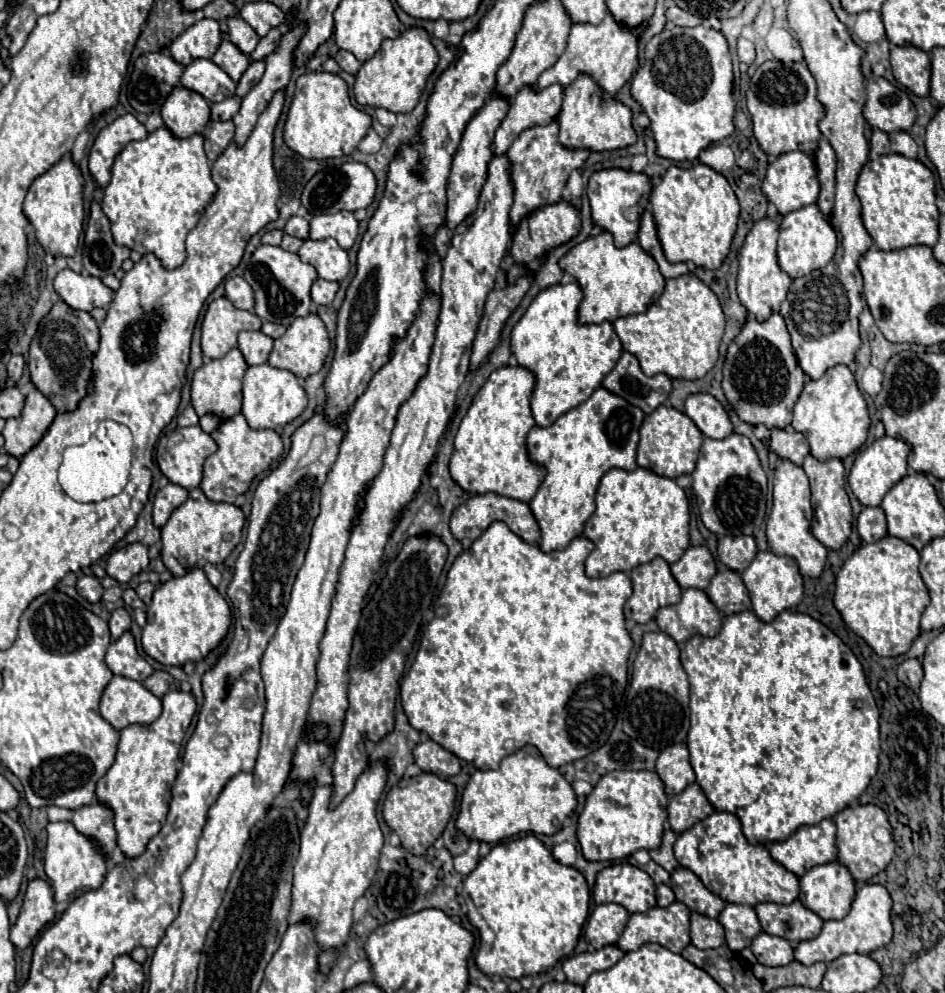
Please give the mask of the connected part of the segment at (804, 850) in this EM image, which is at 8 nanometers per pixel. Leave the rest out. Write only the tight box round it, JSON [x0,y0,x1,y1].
[770,820,836,876]

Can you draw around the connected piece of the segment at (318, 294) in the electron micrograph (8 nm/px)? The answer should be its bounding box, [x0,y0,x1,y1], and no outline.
[310,278,338,304]

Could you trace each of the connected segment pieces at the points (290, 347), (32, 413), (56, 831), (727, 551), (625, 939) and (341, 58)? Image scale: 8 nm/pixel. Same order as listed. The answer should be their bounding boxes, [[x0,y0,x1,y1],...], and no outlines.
[[268,312,330,378],[2,388,56,458],[44,822,106,902],[718,536,758,572],[618,902,690,952],[334,50,360,74]]

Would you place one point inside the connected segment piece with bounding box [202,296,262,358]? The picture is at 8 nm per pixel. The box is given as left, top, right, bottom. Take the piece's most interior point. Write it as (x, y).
(222, 322)

